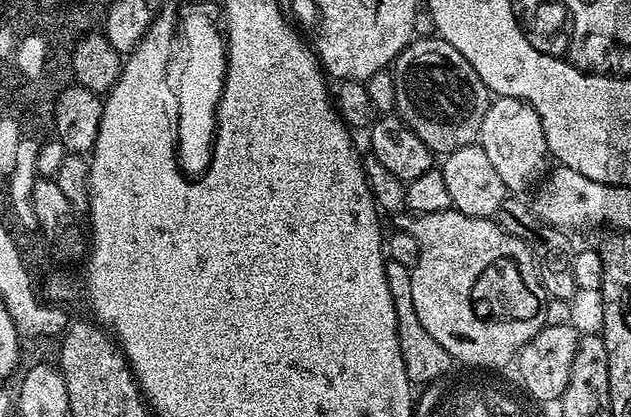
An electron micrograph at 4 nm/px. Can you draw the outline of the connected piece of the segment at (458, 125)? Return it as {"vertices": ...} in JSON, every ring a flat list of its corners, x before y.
{"vertices":[[438,36,416,37,395,59,393,73,398,117,421,136,432,152,446,156,478,139,481,122,493,98,473,64,469,64,453,44]]}

